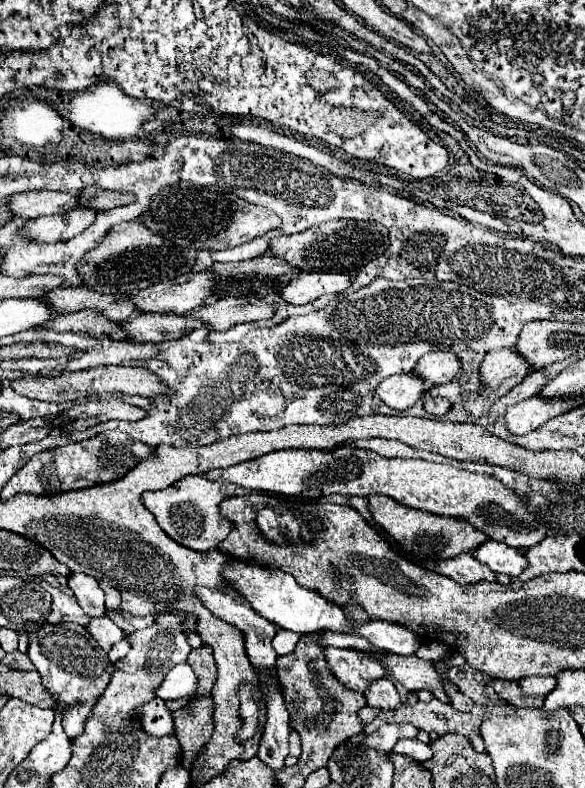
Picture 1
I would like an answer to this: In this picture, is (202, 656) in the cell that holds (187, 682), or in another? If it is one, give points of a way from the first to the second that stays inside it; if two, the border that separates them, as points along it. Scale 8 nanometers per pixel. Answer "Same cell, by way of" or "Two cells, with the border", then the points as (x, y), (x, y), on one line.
Two cells, with the border (187, 662), (193, 668), (193, 671), (195, 672), (195, 675), (198, 679), (197, 690), (195, 691), (194, 696)

